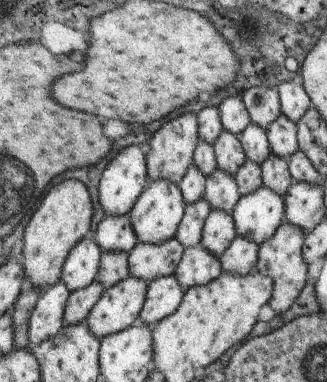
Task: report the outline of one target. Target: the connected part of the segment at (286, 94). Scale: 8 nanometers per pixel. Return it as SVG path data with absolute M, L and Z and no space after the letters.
M296 78L292 82L282 82L278 84L277 89L281 102L281 114L287 116L294 124L298 124L300 118L311 107L311 100L306 94L302 78Z

